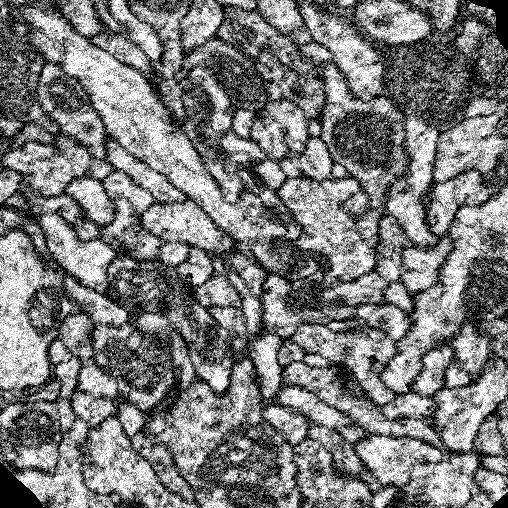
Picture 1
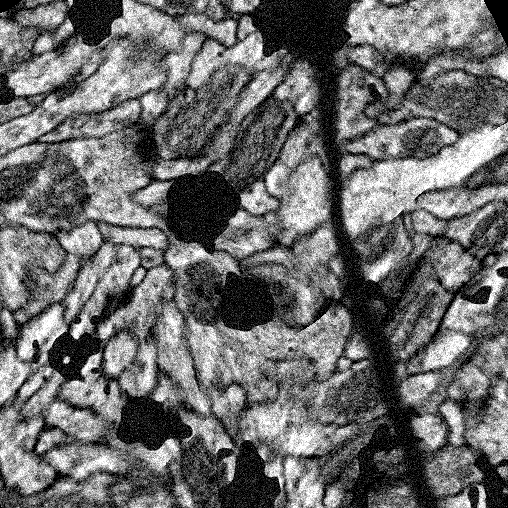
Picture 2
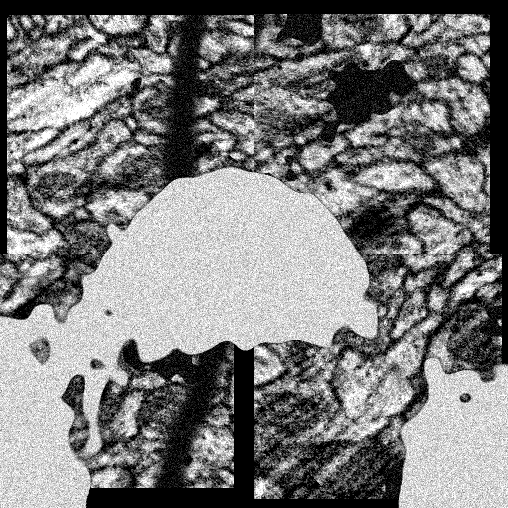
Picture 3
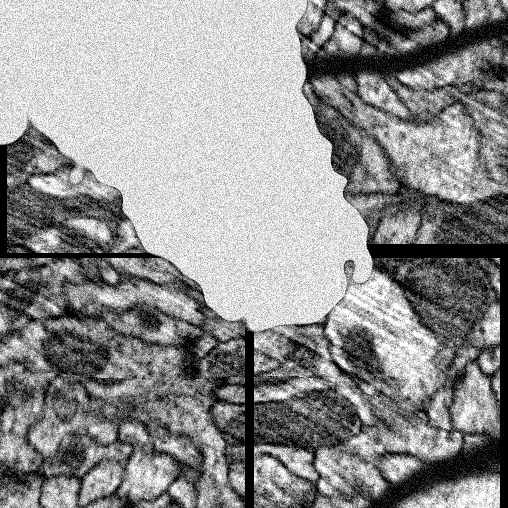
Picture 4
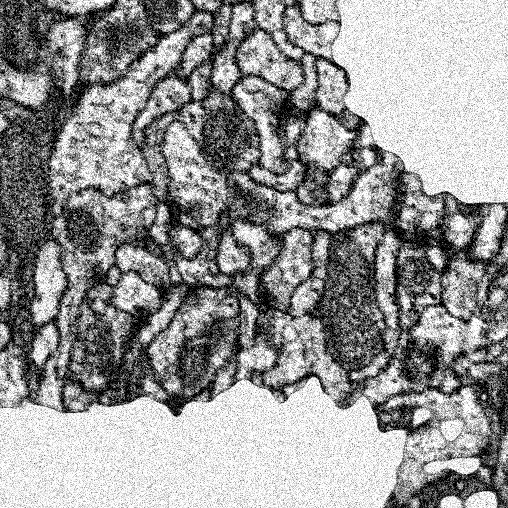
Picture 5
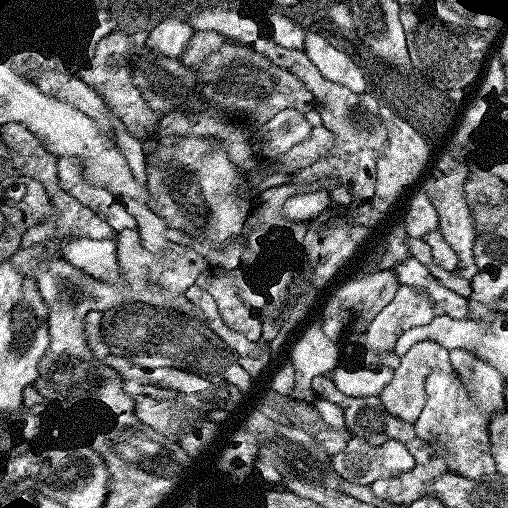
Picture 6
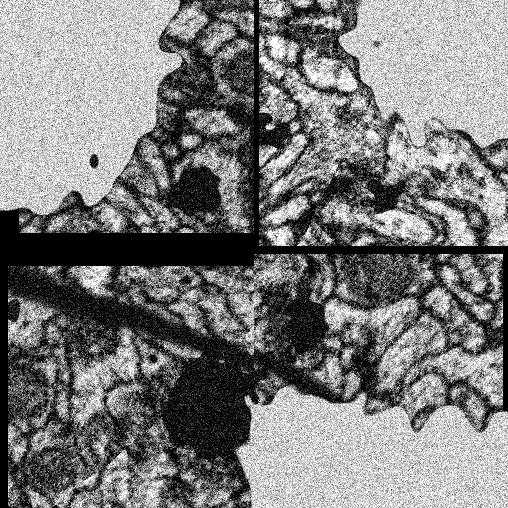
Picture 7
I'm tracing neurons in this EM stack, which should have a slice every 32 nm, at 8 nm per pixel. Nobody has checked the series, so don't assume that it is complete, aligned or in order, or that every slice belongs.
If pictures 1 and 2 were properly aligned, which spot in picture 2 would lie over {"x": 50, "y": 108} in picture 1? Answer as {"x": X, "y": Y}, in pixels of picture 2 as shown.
{"x": 410, "y": 123}

